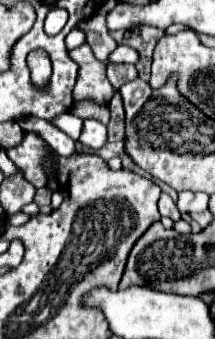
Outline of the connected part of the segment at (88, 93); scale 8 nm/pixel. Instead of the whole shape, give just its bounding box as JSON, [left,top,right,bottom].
[69,44,115,104]

